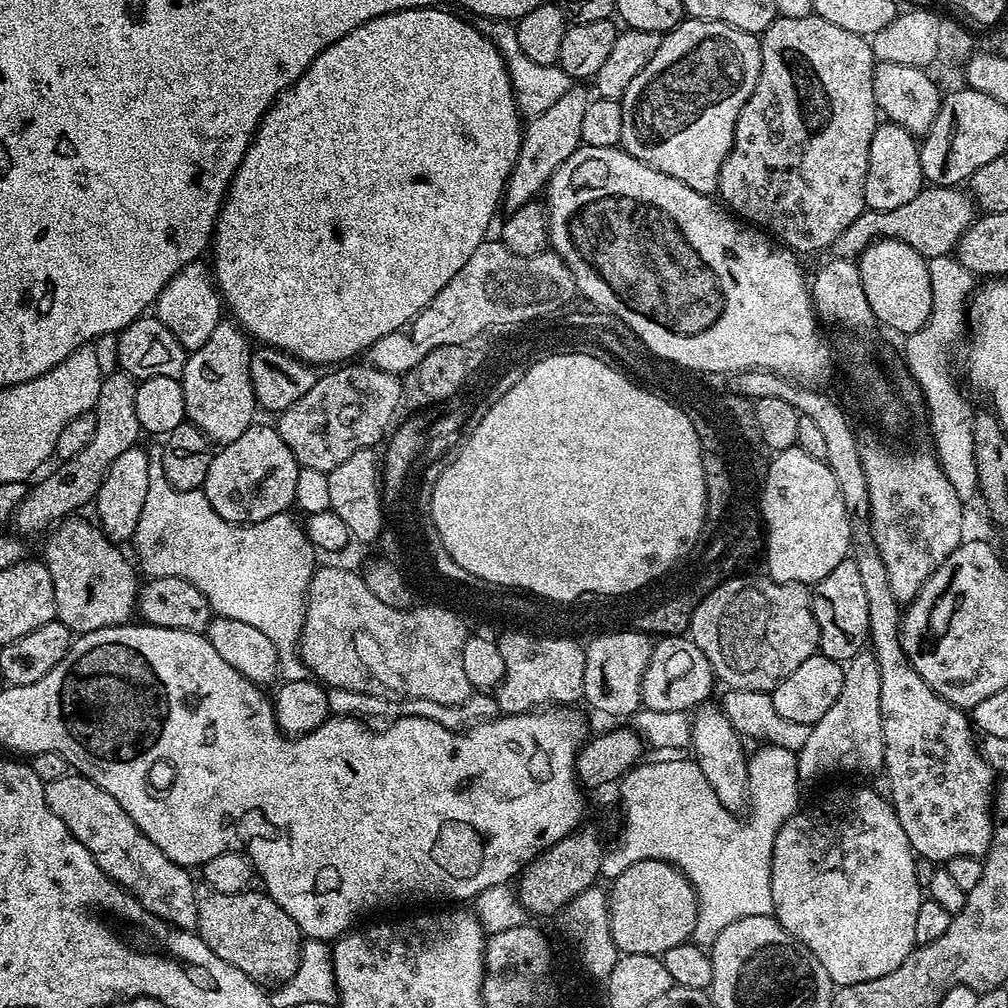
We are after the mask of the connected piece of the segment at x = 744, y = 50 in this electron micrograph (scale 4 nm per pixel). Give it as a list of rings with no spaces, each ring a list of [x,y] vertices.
[[[685,18],[677,28],[661,35],[654,58],[642,66],[620,99],[620,144],[625,152],[646,162],[646,166],[670,178],[678,178],[678,182],[686,182],[690,190],[715,193],[720,187],[720,171],[732,149],[738,114],[742,114],[742,106],[746,106],[750,94],[754,94],[761,70],[760,42],[753,33],[717,20]]]

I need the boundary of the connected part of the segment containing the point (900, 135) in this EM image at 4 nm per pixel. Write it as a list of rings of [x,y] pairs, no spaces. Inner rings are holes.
[[[891,122],[877,123],[874,138],[870,140],[870,158],[866,166],[866,186],[864,187],[865,209],[881,212],[895,210],[905,202],[910,202],[914,194],[926,187],[920,161],[920,145],[917,137],[911,136],[902,126]]]

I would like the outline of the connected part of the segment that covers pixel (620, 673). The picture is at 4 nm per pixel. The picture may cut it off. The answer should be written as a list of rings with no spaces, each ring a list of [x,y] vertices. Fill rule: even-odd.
[[[604,631],[593,635],[584,644],[586,678],[584,679],[584,700],[592,708],[608,716],[628,716],[642,708],[644,687],[642,678],[650,662],[654,640],[647,632]]]

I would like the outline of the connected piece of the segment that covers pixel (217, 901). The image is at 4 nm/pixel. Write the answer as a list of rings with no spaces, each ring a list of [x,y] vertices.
[[[245,890],[238,894],[218,894],[205,891],[198,900],[198,935],[230,966],[242,970],[256,984],[272,990],[284,984],[300,965],[300,945],[302,933],[300,928],[263,891]]]

